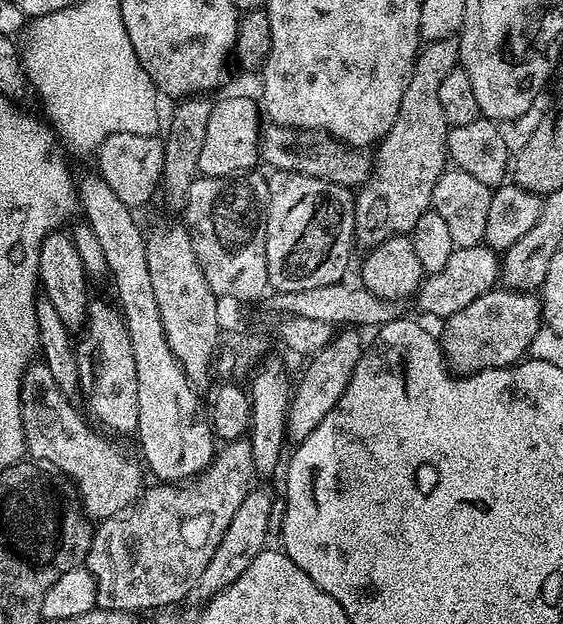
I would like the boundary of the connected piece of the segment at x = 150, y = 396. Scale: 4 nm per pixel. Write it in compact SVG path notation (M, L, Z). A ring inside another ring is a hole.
M93 174L93 176L85 176L77 184L77 197L79 199L80 207L85 208L84 219L89 223L90 226L95 230L95 236L99 238L99 244L103 246L103 255L107 257L107 266L111 273L111 280L113 276L113 284L117 287L117 296L119 301L119 307L122 315L125 317L125 324L128 326L129 337L131 338L131 348L135 354L135 376L137 378L137 393L139 394L139 418L137 419L137 431L135 433L135 439L141 443L141 456L140 459L143 461L144 467L149 468L158 477L156 478L161 482L188 482L201 475L215 459L215 437L213 435L213 425L210 417L207 415L207 408L201 405L201 400L197 397L194 381L187 378L187 374L183 370L180 360L175 358L175 354L171 350L171 346L167 342L167 334L163 330L163 318L159 312L159 302L157 301L157 295L155 294L155 286L151 282L151 270L149 269L149 262L147 260L147 250L145 249L145 241L147 239L146 233L141 233L139 225L133 221L134 213L124 204L121 199L115 194L115 190L111 188L103 179L100 174Z

